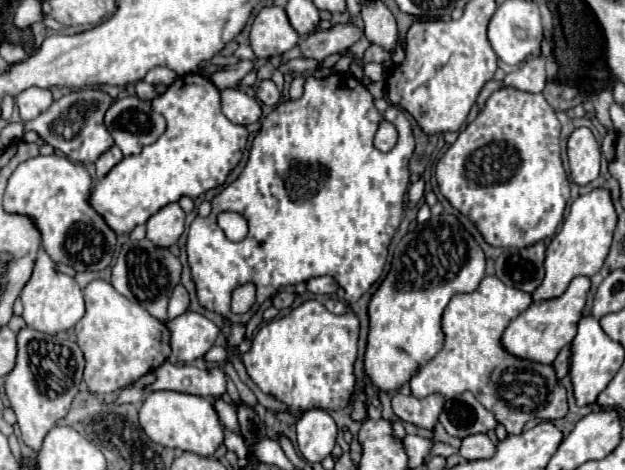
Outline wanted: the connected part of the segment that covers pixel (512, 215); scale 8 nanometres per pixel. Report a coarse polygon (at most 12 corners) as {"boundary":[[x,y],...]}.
{"boundary":[[494,91],[438,161],[494,247],[554,235],[570,185],[542,93]]}

